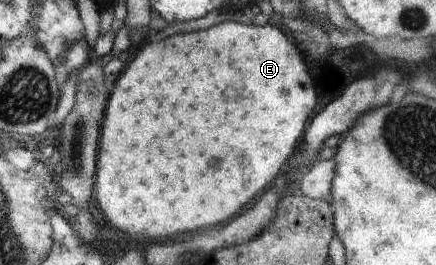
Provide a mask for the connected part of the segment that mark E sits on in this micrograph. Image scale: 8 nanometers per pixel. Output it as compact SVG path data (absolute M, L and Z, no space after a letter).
M222 23L208 31L196 31L186 35L168 37L162 41L148 43L124 75L115 82L114 93L108 101L106 121L102 127L102 143L100 143L100 157L98 157L98 173L96 179L96 200L109 222L124 232L143 234L154 239L192 233L211 229L218 223L230 222L232 215L240 213L250 199L270 187L270 183L280 175L284 163L290 159L294 147L300 141L300 135L310 119L310 113L316 105L312 79L306 71L302 55L290 43L290 39L282 33L281 26L264 27L242 25L242 23Z

